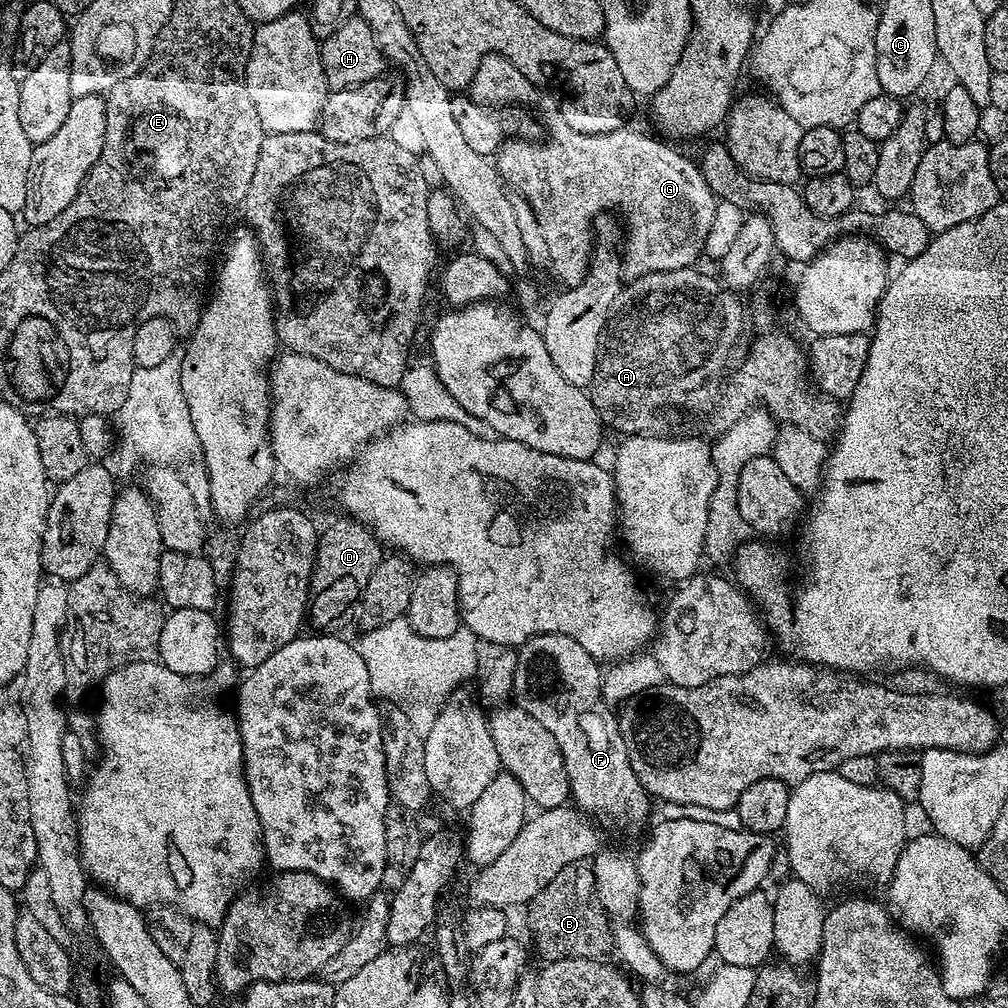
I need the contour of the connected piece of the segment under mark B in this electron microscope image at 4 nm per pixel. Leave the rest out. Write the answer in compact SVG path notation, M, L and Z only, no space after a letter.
M591 863L570 864L559 870L553 880L550 880L541 892L527 903L526 911L528 911L528 928L536 935L536 944L540 947L541 954L545 956L543 958L545 961L565 960L575 956L594 960L607 957L607 952L613 951L614 928L612 924L607 924L609 921L599 905Z

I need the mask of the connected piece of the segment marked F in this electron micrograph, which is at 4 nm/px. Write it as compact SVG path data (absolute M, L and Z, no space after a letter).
M539 632L525 644L519 645L516 652L512 696L519 708L538 718L538 722L542 722L542 726L554 734L554 742L558 742L565 762L570 796L575 807L597 821L613 820L618 827L636 832L648 816L650 797L642 782L638 782L634 766L630 766L630 754L620 733L620 721L617 713L604 701L601 679L601 665L593 656L586 654L586 650L582 650L574 638L557 632Z

